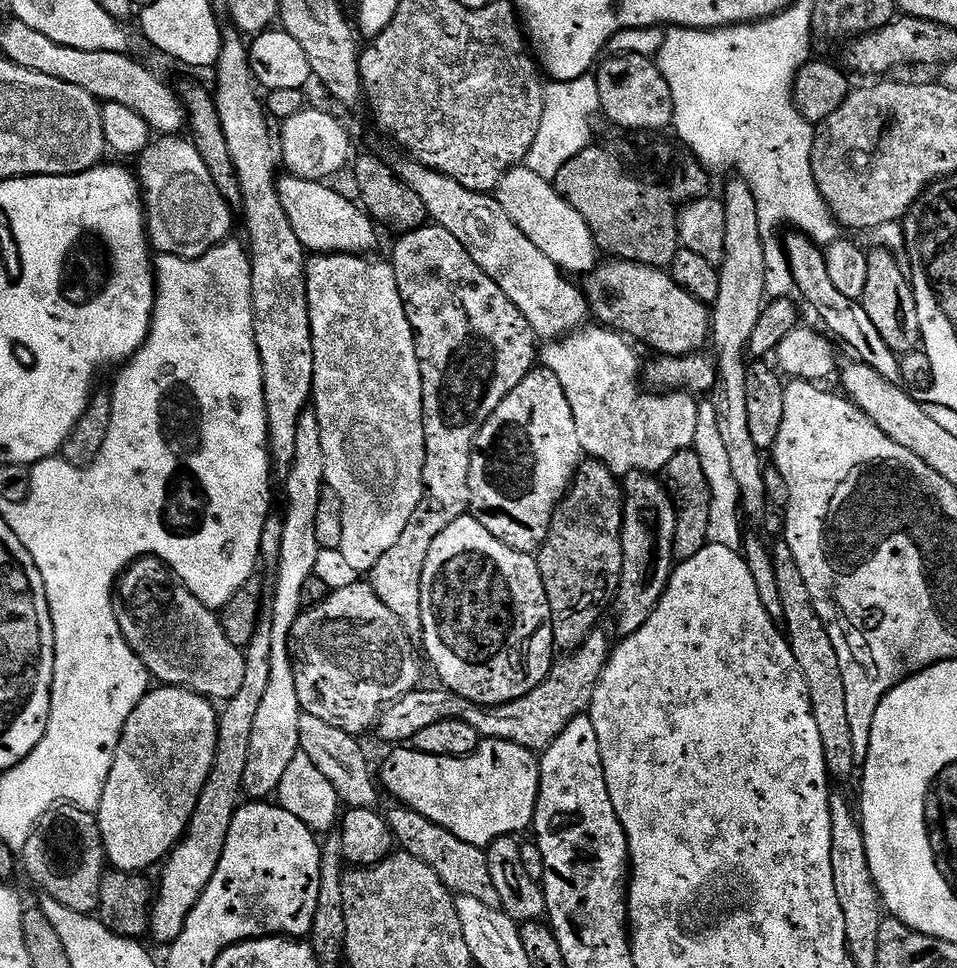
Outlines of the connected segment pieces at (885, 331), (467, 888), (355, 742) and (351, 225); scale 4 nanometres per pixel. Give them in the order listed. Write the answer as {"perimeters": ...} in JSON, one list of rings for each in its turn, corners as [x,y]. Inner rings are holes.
{"perimeters":[[[[870,252],[867,260],[866,287],[861,296],[861,304],[870,322],[873,322],[883,341],[898,354],[912,352],[921,347],[918,310],[914,294],[905,269],[900,268],[895,258],[886,252]]],[[[396,802],[393,808],[386,812],[388,825],[392,828],[395,843],[403,851],[426,862],[438,878],[448,887],[449,892],[456,896],[469,896],[478,898],[485,906],[500,908],[498,889],[494,887],[494,878],[490,878],[490,866],[488,865],[488,853],[483,848],[470,846],[470,842],[462,842],[462,838],[454,838],[450,830],[430,822],[430,818],[422,818],[413,808],[406,808],[403,804]]],[[[301,715],[300,751],[307,754],[310,762],[313,762],[325,775],[326,780],[334,786],[337,799],[348,808],[376,808],[379,805],[380,792],[377,783],[375,786],[372,780],[368,760],[360,749],[360,743],[361,741],[351,736],[347,730],[330,726],[330,722],[322,722],[322,718]]],[[[281,175],[276,182],[278,198],[282,202],[282,210],[286,210],[286,218],[290,220],[290,226],[294,226],[294,234],[298,234],[298,242],[302,242],[305,250],[312,254],[343,254],[345,256],[359,256],[372,254],[376,248],[377,225],[371,216],[355,199],[347,200],[340,192],[327,188],[327,183],[311,178],[303,180],[300,176]]]]}

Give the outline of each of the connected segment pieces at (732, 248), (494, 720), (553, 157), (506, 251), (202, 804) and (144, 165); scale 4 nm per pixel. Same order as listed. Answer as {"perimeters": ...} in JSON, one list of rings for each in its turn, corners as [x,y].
{"perimeters":[[[[735,179],[725,186],[722,193],[726,226],[724,259],[718,265],[718,298],[710,308],[710,344],[711,347],[716,347],[716,381],[710,393],[710,401],[714,406],[715,420],[718,422],[724,449],[727,451],[727,460],[731,465],[730,474],[738,486],[743,515],[747,519],[749,516],[750,519],[760,522],[764,518],[768,497],[768,487],[764,481],[766,461],[760,457],[763,456],[762,450],[754,446],[754,438],[750,434],[750,413],[746,411],[746,370],[749,365],[746,353],[754,326],[766,305],[766,260],[754,194],[744,179]]],[[[603,630],[594,631],[580,648],[561,655],[548,671],[548,677],[534,686],[530,694],[505,704],[475,704],[447,690],[408,692],[385,708],[376,721],[375,735],[380,735],[388,746],[404,746],[422,734],[426,726],[434,726],[443,720],[461,720],[485,740],[505,740],[523,748],[543,750],[554,742],[554,738],[558,738],[558,734],[562,734],[562,730],[566,730],[571,720],[585,715],[591,709],[592,695],[602,670],[608,665],[609,655],[607,634]]],[[[595,75],[562,81],[549,81],[544,87],[542,121],[524,166],[540,178],[553,181],[562,166],[591,143],[592,122],[600,112],[601,99]]],[[[411,158],[395,161],[394,171],[402,183],[410,186],[410,190],[414,190],[418,198],[422,198],[422,206],[426,206],[428,211],[428,220],[433,225],[450,230],[450,234],[454,234],[454,238],[458,238],[458,242],[466,246],[470,258],[474,258],[480,269],[496,283],[498,290],[502,290],[502,294],[506,294],[506,298],[510,298],[510,302],[514,302],[514,306],[522,310],[522,318],[530,322],[534,334],[541,341],[559,340],[561,336],[577,331],[587,321],[584,319],[590,316],[590,304],[585,293],[580,293],[559,266],[550,262],[550,258],[546,258],[546,254],[542,254],[542,250],[538,250],[538,246],[534,246],[534,242],[530,242],[530,238],[526,238],[526,234],[522,234],[522,230],[518,230],[518,226],[510,222],[510,214],[502,210],[495,195],[466,190],[466,186],[454,182],[454,178],[428,168],[425,164],[418,164]]],[[[257,623],[252,641],[243,649],[246,674],[242,677],[242,687],[234,698],[223,705],[216,721],[218,742],[212,773],[208,775],[208,787],[198,798],[198,806],[180,843],[168,853],[162,864],[164,873],[160,876],[160,888],[158,884],[150,909],[150,936],[163,946],[171,946],[178,934],[182,934],[182,926],[186,926],[190,910],[194,910],[198,898],[202,898],[210,878],[214,878],[214,870],[218,870],[218,862],[226,846],[226,834],[230,834],[230,822],[241,799],[239,796],[242,796],[246,758],[250,758],[250,734],[254,734],[254,718],[258,714],[258,706],[262,706],[262,698],[270,682],[271,649],[271,623]]],[[[179,135],[157,137],[143,149],[136,163],[149,245],[159,255],[197,260],[229,239],[233,209],[219,193],[194,143]]]]}

